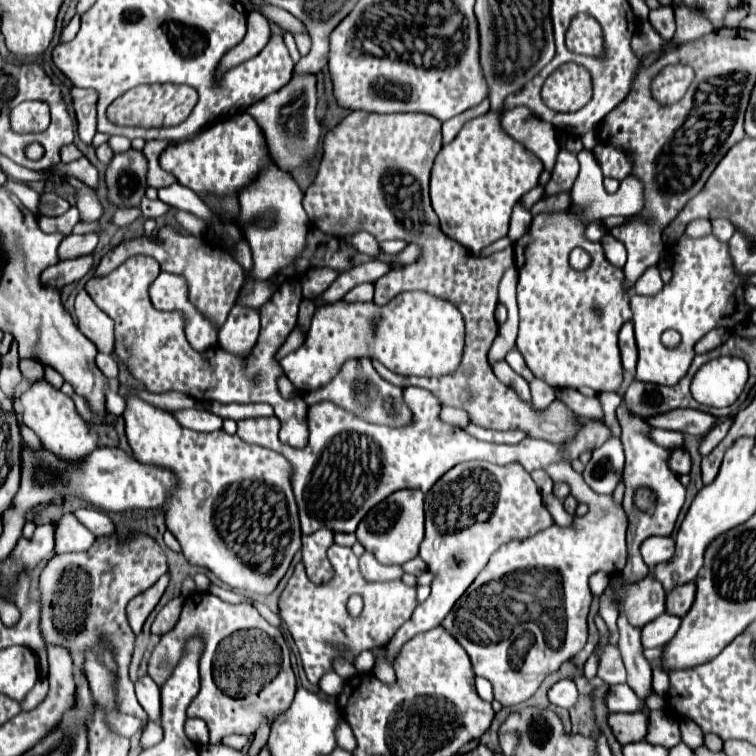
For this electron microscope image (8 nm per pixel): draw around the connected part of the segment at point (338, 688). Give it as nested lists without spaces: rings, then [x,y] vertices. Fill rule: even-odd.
[[[334,672],[324,674],[322,680],[320,680],[320,690],[326,696],[338,696],[342,692],[342,688],[344,688],[344,680],[338,674],[334,674]]]

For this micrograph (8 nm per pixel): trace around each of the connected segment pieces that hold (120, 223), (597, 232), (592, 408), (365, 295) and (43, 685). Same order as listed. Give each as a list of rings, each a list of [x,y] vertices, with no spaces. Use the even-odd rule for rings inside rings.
[[[120,208],[112,218],[113,224],[118,228],[126,227],[142,216],[140,208]]]
[[[594,220],[594,222],[590,222],[586,238],[590,238],[590,240],[600,240],[604,234],[606,234],[606,228],[604,228],[604,222],[602,222],[602,220]]]
[[[558,388],[554,390],[556,398],[560,398],[574,414],[584,416],[584,418],[602,418],[602,408],[596,398],[586,398],[578,390],[568,390],[568,388]]]
[[[360,284],[360,286],[354,286],[342,300],[344,302],[372,302],[372,296],[374,296],[374,286]]]
[[[40,678],[40,680],[36,682],[36,686],[28,692],[28,696],[24,698],[24,702],[20,702],[22,710],[32,710],[32,708],[36,708],[36,706],[46,698],[46,692],[48,692],[48,680]]]

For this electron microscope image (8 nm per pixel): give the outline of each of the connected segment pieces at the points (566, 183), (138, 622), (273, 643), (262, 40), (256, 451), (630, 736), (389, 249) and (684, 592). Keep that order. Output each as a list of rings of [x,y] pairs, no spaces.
[[[562,146],[558,152],[556,166],[552,170],[552,178],[546,184],[546,194],[558,194],[558,192],[570,190],[576,176],[578,176],[578,160],[574,158],[574,152],[568,152]]]
[[[164,574],[154,586],[150,586],[148,590],[144,590],[142,594],[138,594],[130,604],[128,604],[128,622],[130,628],[134,630],[134,634],[138,634],[142,630],[144,620],[148,618],[148,614],[154,610],[154,606],[158,604],[160,596],[164,594],[164,588],[168,584],[168,576]]]
[[[210,592],[188,596],[178,624],[162,636],[152,652],[148,674],[156,684],[170,676],[188,636],[204,638],[204,654],[200,658],[202,686],[188,706],[188,716],[202,718],[208,724],[208,744],[220,744],[222,738],[230,734],[254,734],[264,722],[272,724],[290,708],[296,694],[296,678],[290,666],[286,640],[256,608],[250,604],[228,604]]]
[[[252,12],[247,16],[247,32],[244,36],[244,40],[234,46],[226,56],[224,56],[224,62],[220,62],[218,70],[216,70],[216,76],[220,78],[228,68],[232,66],[238,66],[242,64],[244,60],[256,56],[268,42],[268,38],[271,37],[270,25],[266,18],[258,12]]]
[[[132,392],[126,396],[126,410],[122,416],[134,456],[144,464],[170,468],[178,476],[180,484],[176,496],[172,496],[172,500],[166,504],[166,526],[180,542],[186,560],[190,564],[208,568],[232,590],[262,596],[272,594],[278,582],[284,578],[294,554],[302,546],[298,508],[290,486],[290,464],[286,458],[274,450],[246,444],[238,436],[230,436],[224,430],[210,434],[186,430],[170,412],[150,406]]]
[[[644,710],[634,714],[610,714],[608,724],[614,730],[620,744],[640,742],[648,734],[648,712]]]
[[[392,240],[392,242],[380,242],[380,248],[382,248],[382,252],[386,252],[386,254],[390,254],[390,256],[396,256],[396,254],[400,254],[404,248],[406,248],[408,244],[404,242],[404,240]]]
[[[682,584],[680,588],[674,588],[672,592],[668,592],[666,612],[682,618],[692,608],[694,598],[696,598],[696,584]]]

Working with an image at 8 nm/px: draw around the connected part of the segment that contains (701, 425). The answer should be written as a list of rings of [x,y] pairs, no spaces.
[[[672,410],[648,420],[650,426],[662,430],[678,430],[692,436],[704,436],[716,426],[716,418],[700,410]]]

